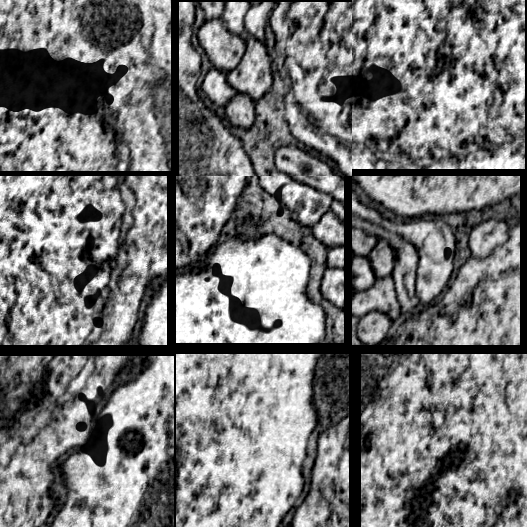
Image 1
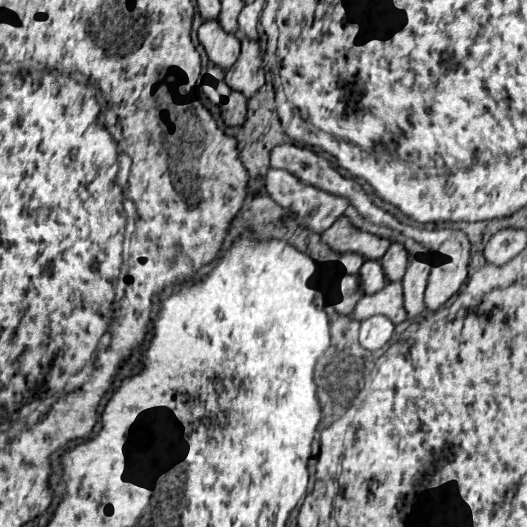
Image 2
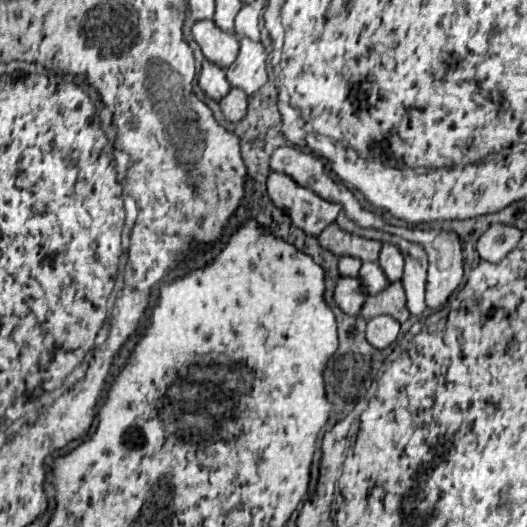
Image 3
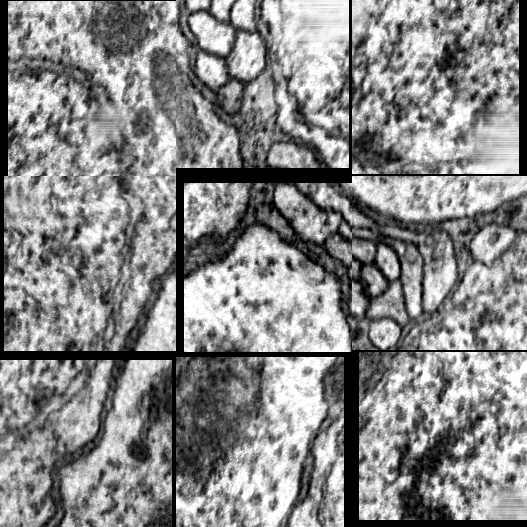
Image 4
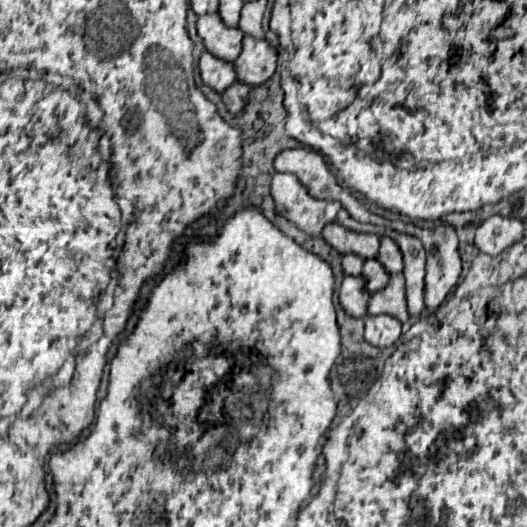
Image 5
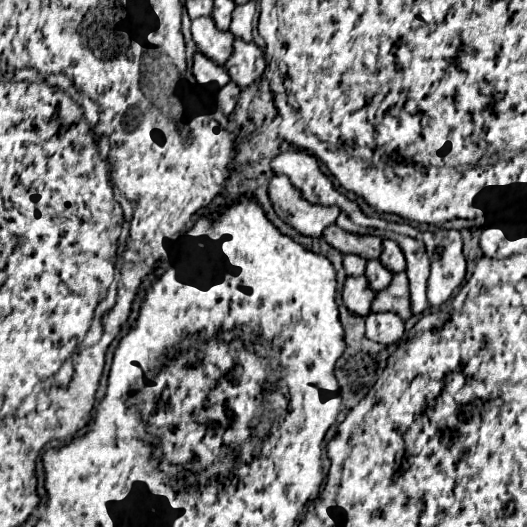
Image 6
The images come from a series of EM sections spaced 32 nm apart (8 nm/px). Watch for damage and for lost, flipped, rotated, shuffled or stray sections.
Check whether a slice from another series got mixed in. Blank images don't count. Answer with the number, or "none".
none

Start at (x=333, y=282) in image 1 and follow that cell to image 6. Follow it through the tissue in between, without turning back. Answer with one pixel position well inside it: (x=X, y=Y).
(x=358, y=296)

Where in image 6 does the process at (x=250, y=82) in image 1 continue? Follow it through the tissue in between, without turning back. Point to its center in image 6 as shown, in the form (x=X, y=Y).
(x=246, y=65)

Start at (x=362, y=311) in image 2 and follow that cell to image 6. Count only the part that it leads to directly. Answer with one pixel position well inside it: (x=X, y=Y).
(x=397, y=298)

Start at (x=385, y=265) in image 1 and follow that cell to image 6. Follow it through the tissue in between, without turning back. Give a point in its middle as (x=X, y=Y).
(x=392, y=257)

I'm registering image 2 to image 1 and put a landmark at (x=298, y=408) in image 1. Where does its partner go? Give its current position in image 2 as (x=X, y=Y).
(x=299, y=406)

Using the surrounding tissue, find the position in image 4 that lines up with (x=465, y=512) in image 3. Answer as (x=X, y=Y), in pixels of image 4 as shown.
(x=469, y=511)

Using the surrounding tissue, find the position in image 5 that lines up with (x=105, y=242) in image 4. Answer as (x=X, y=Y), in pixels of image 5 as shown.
(x=97, y=247)

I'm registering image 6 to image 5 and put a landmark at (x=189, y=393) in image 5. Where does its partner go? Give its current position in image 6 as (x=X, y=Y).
(x=191, y=392)

